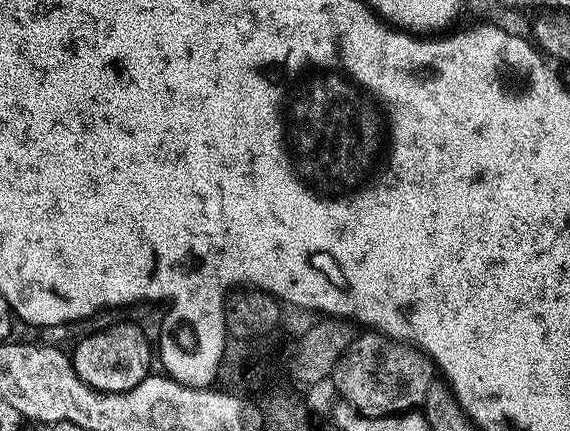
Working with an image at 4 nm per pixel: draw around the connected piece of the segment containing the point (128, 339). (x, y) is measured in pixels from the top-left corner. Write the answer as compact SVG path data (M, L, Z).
M122 321L114 327L105 327L84 335L78 343L72 344L71 358L75 373L88 387L107 393L123 393L135 389L139 381L151 374L153 355L145 350L138 329Z

